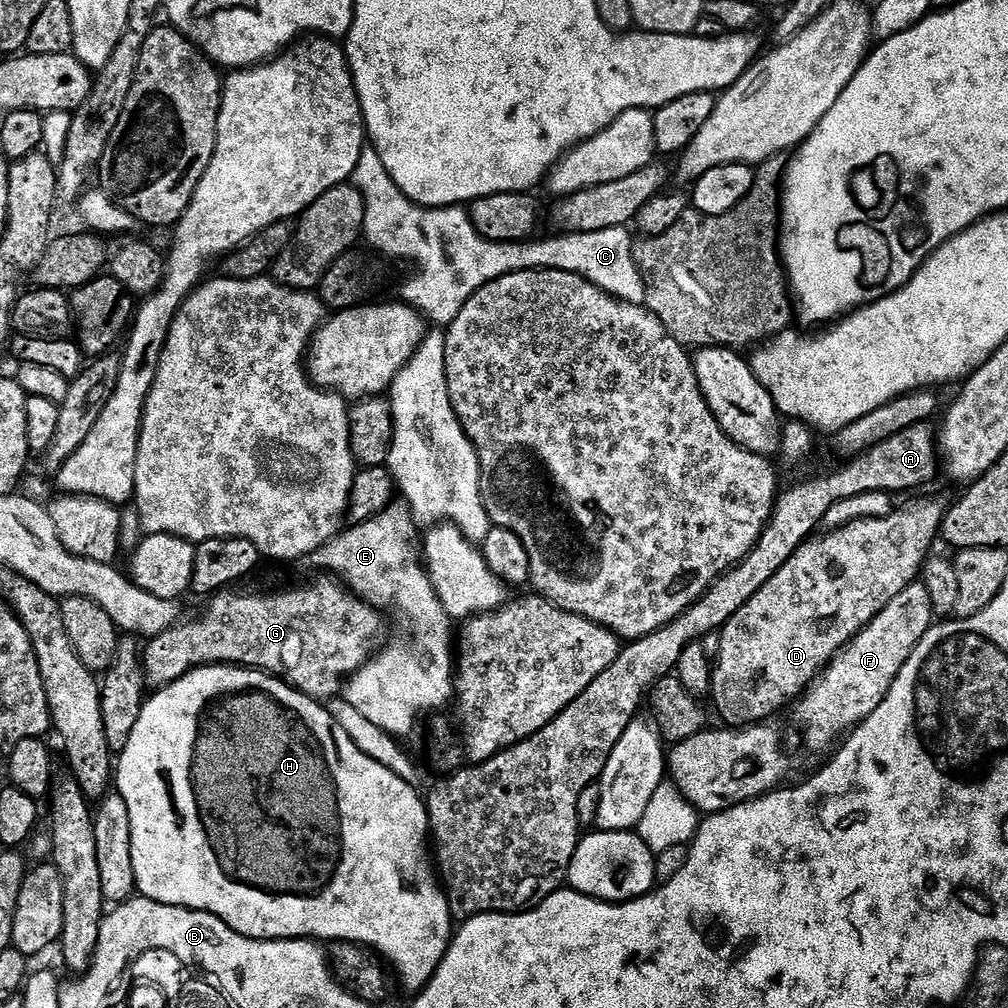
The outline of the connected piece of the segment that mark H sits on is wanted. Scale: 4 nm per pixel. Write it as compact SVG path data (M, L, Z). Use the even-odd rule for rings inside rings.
M205 666L203 668L196 668L193 672L187 672L181 680L176 680L173 684L168 684L162 689L153 691L142 704L141 713L138 714L138 720L134 723L134 728L129 734L129 741L126 742L125 749L122 750L118 759L115 761L114 788L126 802L126 810L130 814L132 861L134 862L134 874L136 875L136 892L146 900L162 902L170 906L178 906L179 908L192 908L196 912L208 912L212 916L217 916L219 920L225 920L228 925L232 927L233 931L254 940L315 938L320 942L325 942L324 940L336 940L332 942L351 942L357 946L367 946L377 953L380 951L381 954L396 967L396 972L400 975L400 980L404 983L406 991L412 992L411 994L423 992L424 989L427 988L428 983L431 982L433 976L435 976L438 966L442 962L445 952L448 951L449 943L454 935L454 917L451 910L448 909L448 898L445 896L441 881L438 879L437 869L430 863L430 829L428 827L428 805L425 797L421 795L421 793L419 796L418 793L412 792L411 786L407 784L409 781L405 779L405 777L390 771L386 766L382 766L376 760L367 758L356 758L360 760L343 760L343 758L340 757L340 744L336 741L338 732L337 729L333 727L334 717L332 713L328 711L327 707L325 707L321 701L311 700L305 692L300 692L297 688L293 687L291 690L286 690L286 696L290 694L290 698L288 698L288 702L286 702L286 700L282 700L282 686L280 692L276 692L276 694L274 694L272 690L266 690L266 688L260 688L260 686L246 686L246 688L240 688L240 690L226 690L226 692L220 692L220 690L224 690L224 688L228 688L228 684L226 684L226 682L212 682L212 672ZM202 704L206 704L206 716L220 716L220 722L218 722L218 724L206 724L206 740L172 740L172 736L174 736L172 732L178 730L178 728L176 728L178 722L180 722L180 720L190 720L190 724L192 724L194 718L196 718L196 712L198 712L198 708L200 708ZM172 760L196 760L196 778L192 778L192 786L198 788L198 796L200 796L200 804L202 804L202 806L200 806L200 816L196 814L192 800L182 804L182 802L178 802L176 798L172 798L174 768L176 768Z

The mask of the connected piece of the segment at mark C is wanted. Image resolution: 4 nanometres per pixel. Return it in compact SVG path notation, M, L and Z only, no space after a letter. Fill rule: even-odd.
M623 227L567 233L567 238L572 242L572 256L564 256L564 264L556 264L553 269L573 272L586 278L603 292L609 292L611 296L617 296L631 304L643 305L648 298L648 286L636 265L634 239L628 231L627 227Z

